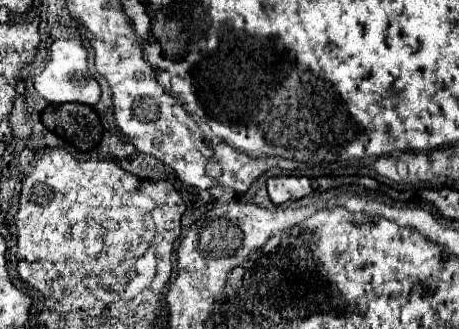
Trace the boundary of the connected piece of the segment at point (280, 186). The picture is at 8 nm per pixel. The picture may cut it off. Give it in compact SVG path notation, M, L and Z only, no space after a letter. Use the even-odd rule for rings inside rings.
M297 176L269 178L267 190L273 204L285 204L313 194L313 182L309 178L297 178Z

